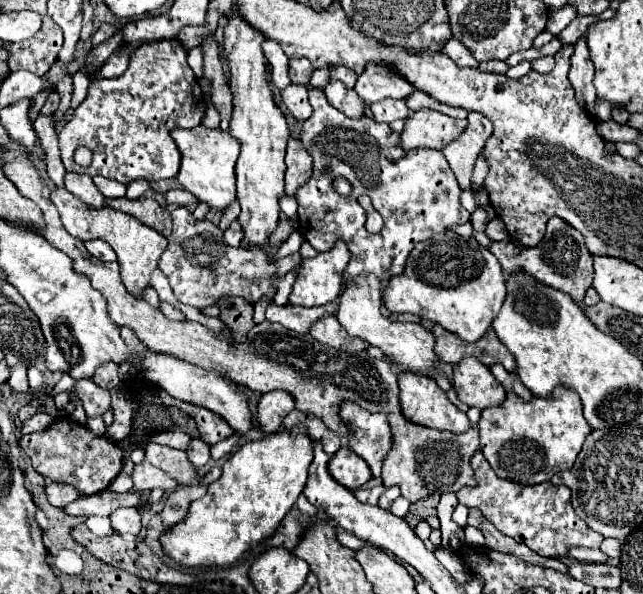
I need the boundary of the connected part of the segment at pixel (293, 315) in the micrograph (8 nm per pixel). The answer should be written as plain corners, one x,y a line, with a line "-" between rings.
269,303
269,305
267,305
267,311
265,311
265,317
267,317
267,321
279,323
279,325
291,329
291,331
307,333
311,321
319,319
319,317
325,315
325,313
335,313
335,309
337,309
337,303
329,303
329,305
325,305
325,307
311,307
311,309
293,307
293,305
277,307
277,305

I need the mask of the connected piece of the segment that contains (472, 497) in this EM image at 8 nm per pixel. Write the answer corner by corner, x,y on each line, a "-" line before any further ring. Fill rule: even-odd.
477,451
471,459
471,467
475,471
477,485
475,487
463,487
457,493
457,499
465,507
479,509
487,521
491,521
503,535
513,537
517,543
527,545
531,551
543,555
543,557
557,557
565,555
569,547
583,545
583,547
599,547
603,537
589,529
585,521
581,521
573,507
571,507
571,491
565,485
551,485
539,483
539,485
519,485
505,479
499,479
481,451

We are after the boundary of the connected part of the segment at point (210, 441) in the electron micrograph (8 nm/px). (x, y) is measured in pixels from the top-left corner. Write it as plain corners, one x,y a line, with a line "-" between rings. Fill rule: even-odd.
157,391
157,397
165,403
165,405
175,405
179,409
183,409
185,413
189,413
195,421
197,421
197,429
199,429
199,437
201,441
205,441
207,445
215,445
227,437
231,437
235,431
229,429
229,423
225,423
225,419
217,417
215,413
203,409
203,407
195,407
195,405
187,405
183,401
177,401
173,397
169,397
165,391

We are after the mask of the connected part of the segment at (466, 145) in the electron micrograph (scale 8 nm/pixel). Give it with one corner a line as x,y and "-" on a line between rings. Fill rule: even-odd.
469,113
467,121
469,125
465,127
465,133
461,133
457,141
449,143
449,147
441,151
463,189
471,189
469,185
471,185
471,171
473,171
475,159
481,147
485,145
485,141
493,133
491,121
481,113

